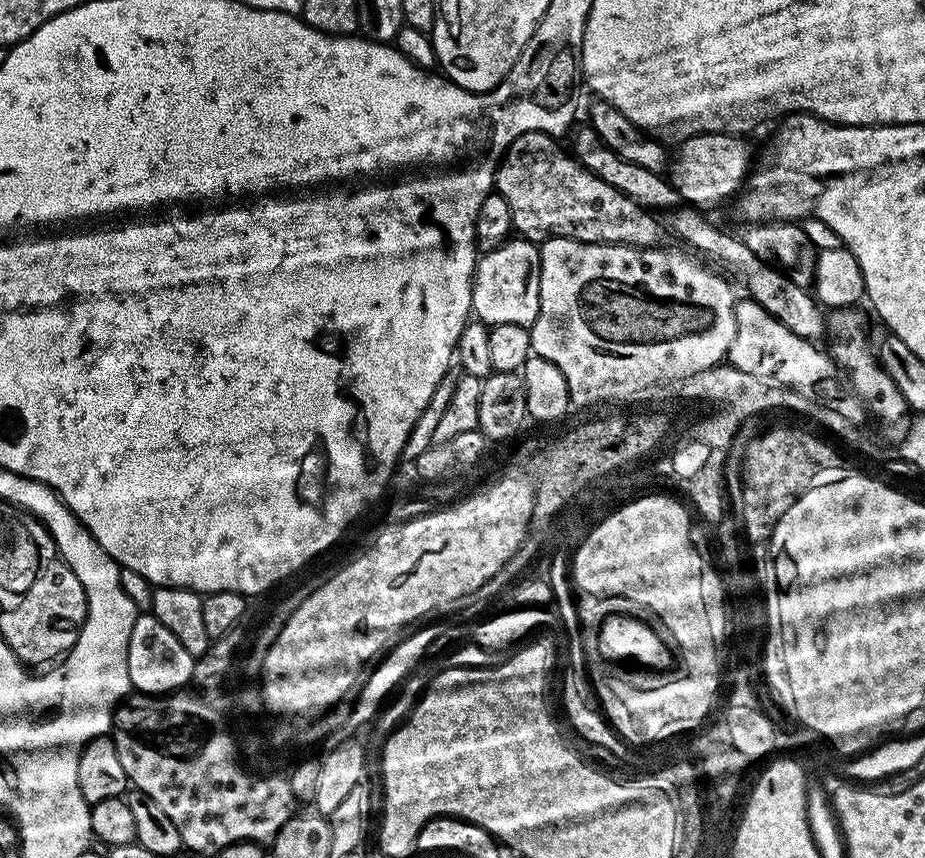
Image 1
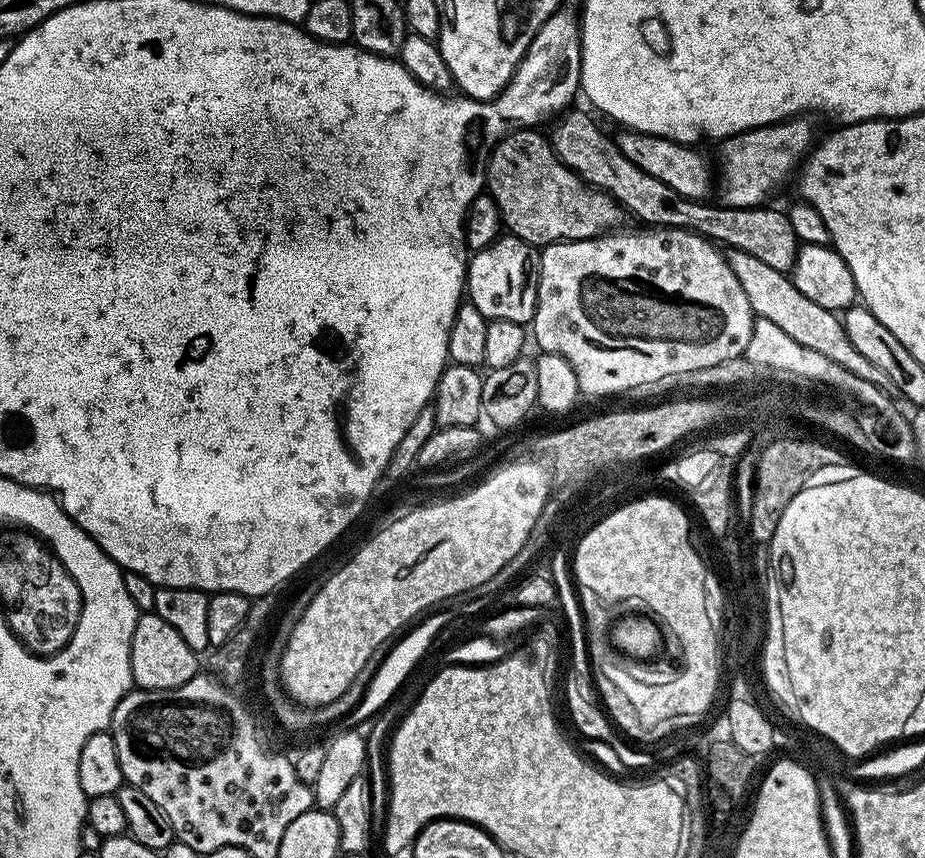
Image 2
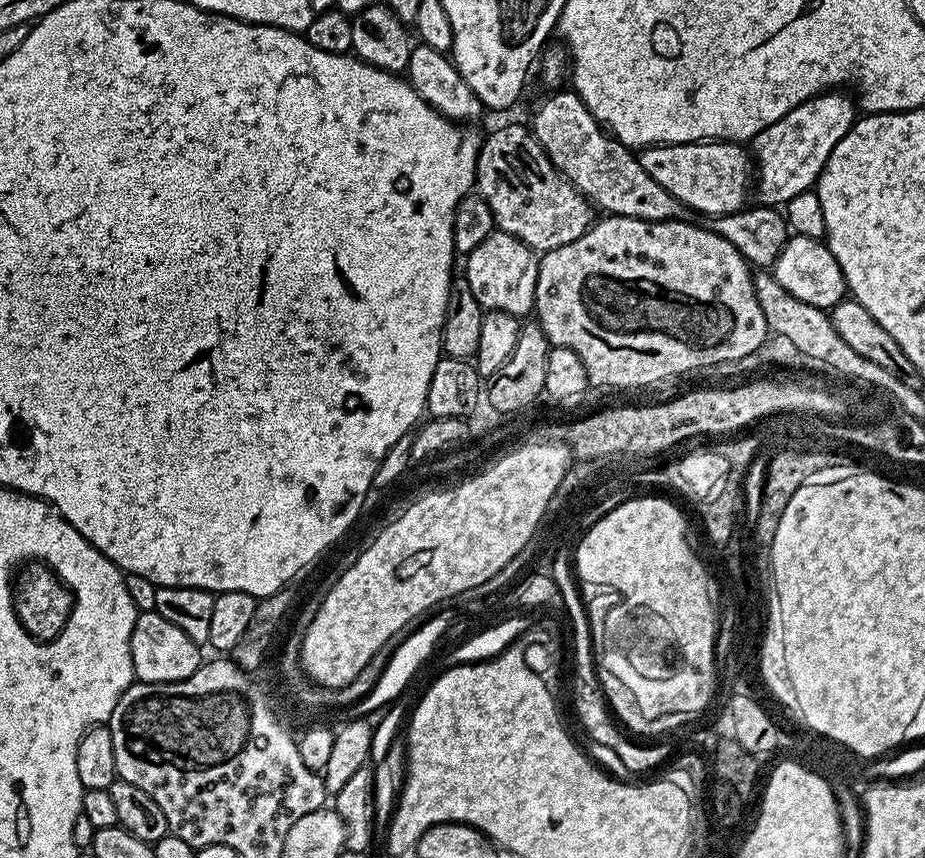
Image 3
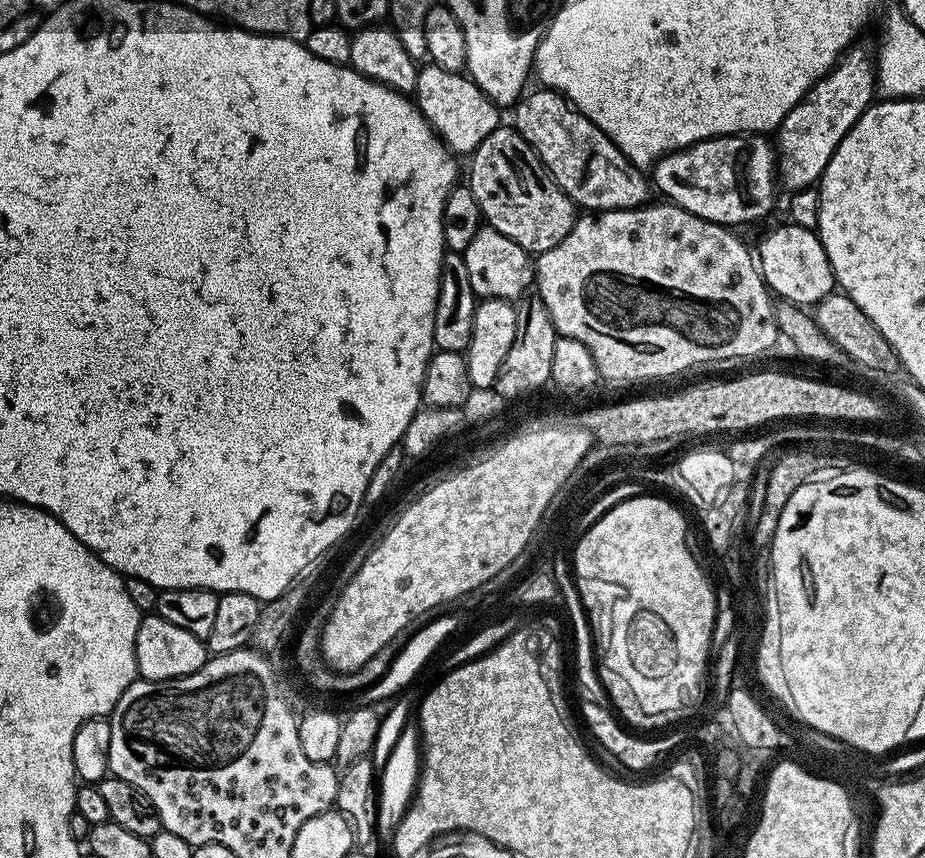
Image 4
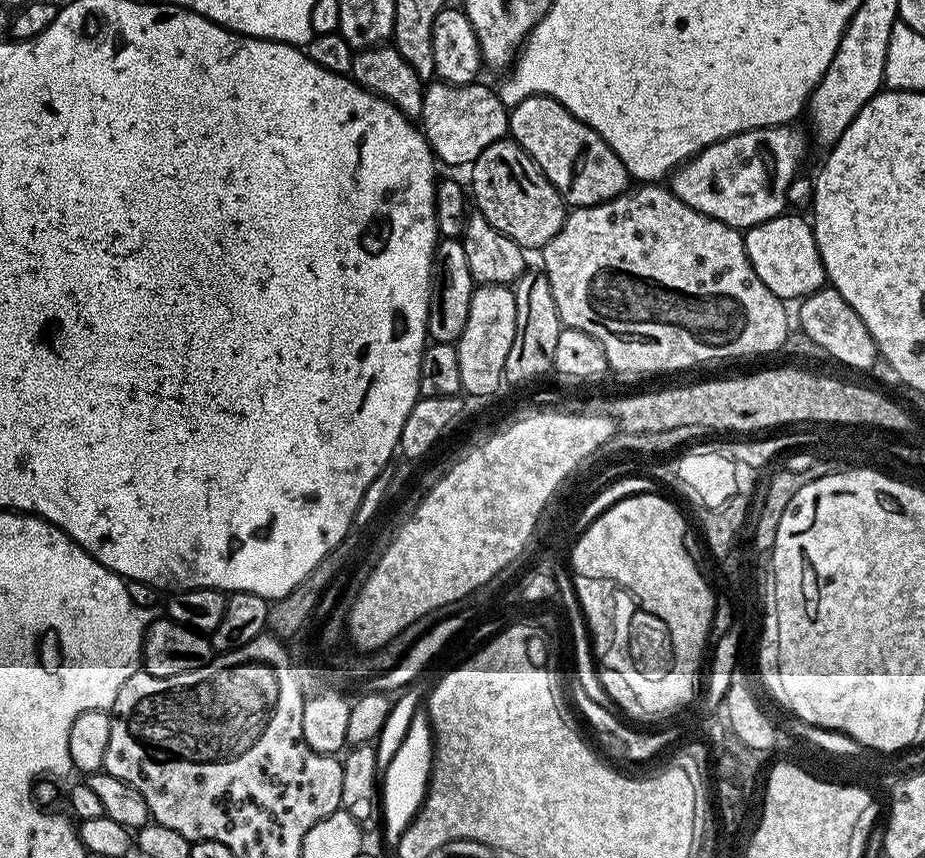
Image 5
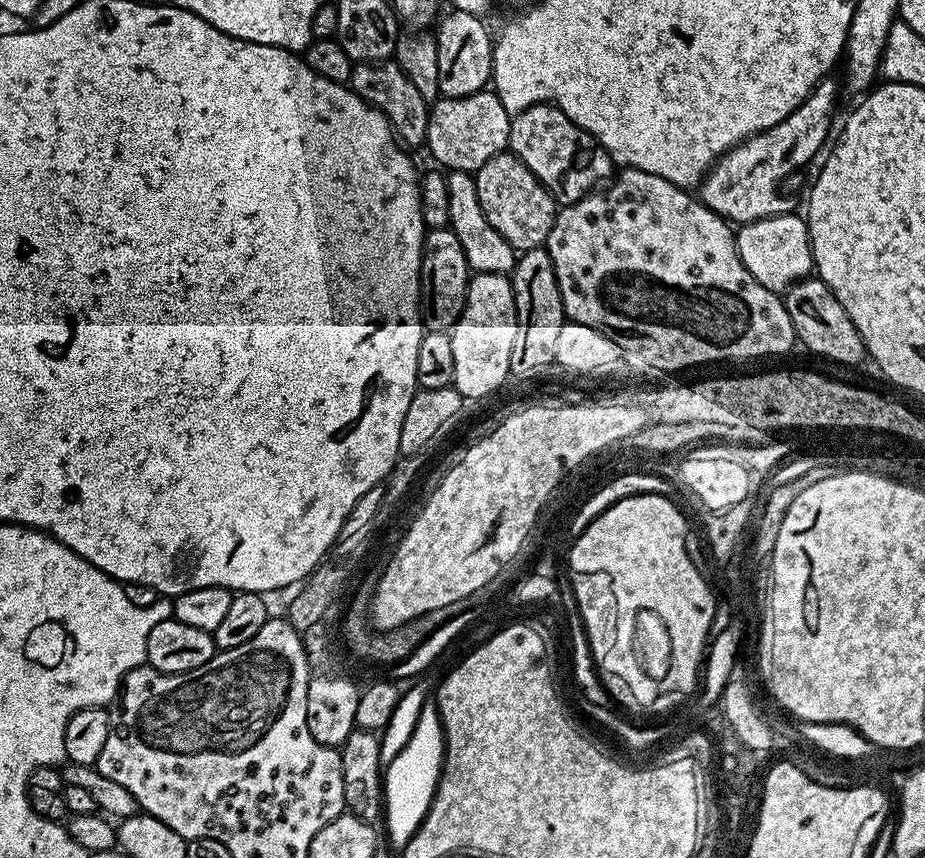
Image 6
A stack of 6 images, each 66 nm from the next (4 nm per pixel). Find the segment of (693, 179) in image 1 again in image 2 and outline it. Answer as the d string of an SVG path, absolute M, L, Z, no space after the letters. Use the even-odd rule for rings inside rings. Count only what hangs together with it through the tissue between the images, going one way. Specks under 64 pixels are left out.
M801 114L775 124L752 128L749 132L740 132L737 136L730 136L723 141L723 203L729 208L755 208L763 205L767 201L764 199L771 192L778 191L787 182L788 176L795 177L798 165L809 155L817 139L816 132L808 120L811 119ZM796 163L798 163L797 168Z

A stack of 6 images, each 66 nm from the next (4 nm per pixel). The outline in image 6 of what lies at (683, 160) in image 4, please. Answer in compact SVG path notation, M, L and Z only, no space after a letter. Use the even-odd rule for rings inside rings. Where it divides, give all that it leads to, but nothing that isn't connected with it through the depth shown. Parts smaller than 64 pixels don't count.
M825 78L800 103L798 110L778 126L751 136L725 152L705 172L698 185L698 199L736 226L783 213L786 200L780 195L780 183L790 174L807 169L807 164L821 155L820 147L829 143L828 131L835 112L836 84L832 78Z

